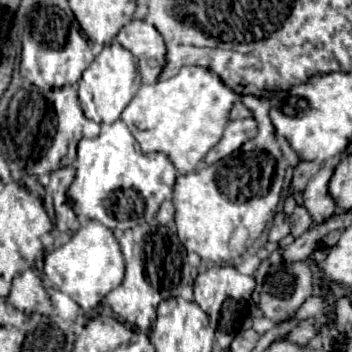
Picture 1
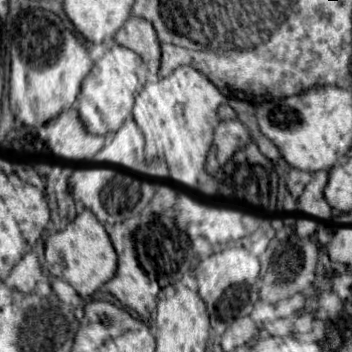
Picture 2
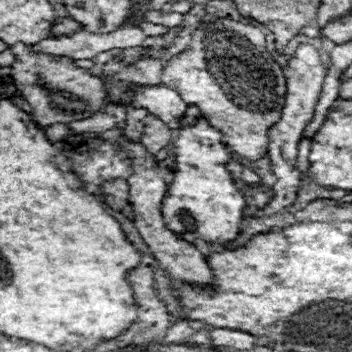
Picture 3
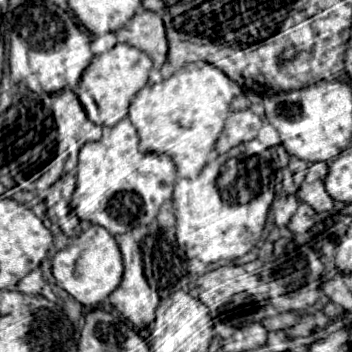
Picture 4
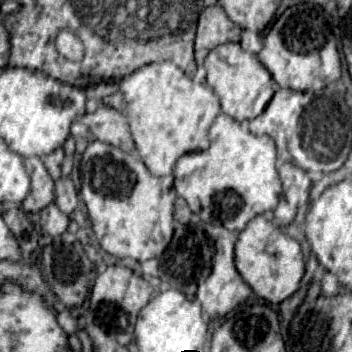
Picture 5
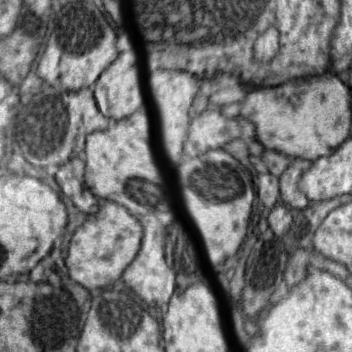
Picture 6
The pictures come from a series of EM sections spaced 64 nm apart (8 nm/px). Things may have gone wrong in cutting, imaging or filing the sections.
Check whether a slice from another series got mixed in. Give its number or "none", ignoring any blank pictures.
3

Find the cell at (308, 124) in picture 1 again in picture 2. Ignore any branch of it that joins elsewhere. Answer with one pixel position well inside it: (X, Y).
(313, 133)

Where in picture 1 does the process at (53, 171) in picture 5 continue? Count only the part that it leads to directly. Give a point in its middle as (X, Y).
(302, 173)

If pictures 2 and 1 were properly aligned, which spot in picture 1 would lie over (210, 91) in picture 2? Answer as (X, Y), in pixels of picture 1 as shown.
(220, 90)

